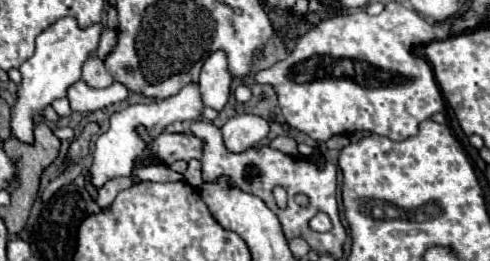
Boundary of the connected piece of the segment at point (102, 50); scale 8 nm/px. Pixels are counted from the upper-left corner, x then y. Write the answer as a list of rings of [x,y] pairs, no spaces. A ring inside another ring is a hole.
[[[103,29],[100,42],[96,50],[96,55],[100,59],[105,59],[106,56],[113,50],[117,42],[117,33],[113,29]]]

